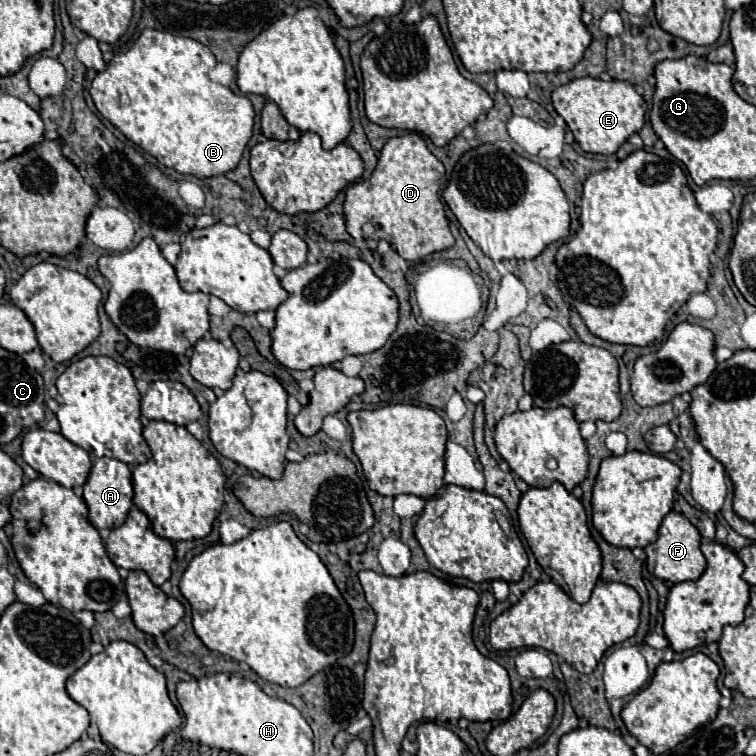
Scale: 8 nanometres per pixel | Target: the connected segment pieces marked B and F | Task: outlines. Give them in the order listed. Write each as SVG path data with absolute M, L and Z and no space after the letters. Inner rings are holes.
M145 28L129 52L117 54L107 70L95 76L91 84L91 98L97 110L113 126L117 126L127 136L127 140L141 146L167 168L173 168L179 174L193 174L197 178L227 174L239 164L253 134L255 110L247 96L235 94L227 86L209 80L209 70L215 66L217 60L205 44L191 38L173 36L169 32Z
M671 510L659 528L659 538L645 548L647 570L659 580L669 582L669 584L697 580L705 572L705 566L707 566L705 556L699 550L699 540L701 540L701 534L697 532L697 528L683 514Z

